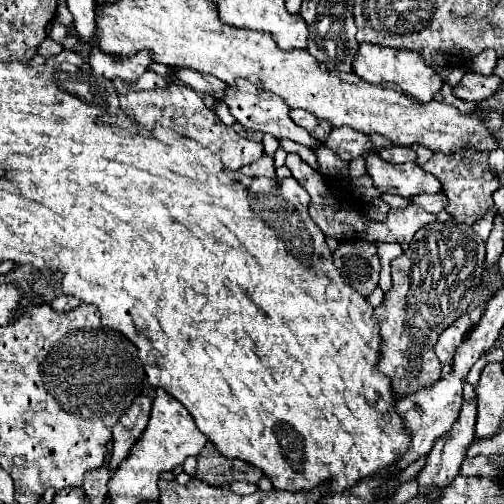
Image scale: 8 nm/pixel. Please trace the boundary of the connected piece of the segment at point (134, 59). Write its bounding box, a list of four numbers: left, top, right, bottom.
[90,51,152,81]

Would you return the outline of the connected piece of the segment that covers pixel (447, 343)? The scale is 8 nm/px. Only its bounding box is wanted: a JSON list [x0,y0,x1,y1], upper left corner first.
[434,315,472,365]

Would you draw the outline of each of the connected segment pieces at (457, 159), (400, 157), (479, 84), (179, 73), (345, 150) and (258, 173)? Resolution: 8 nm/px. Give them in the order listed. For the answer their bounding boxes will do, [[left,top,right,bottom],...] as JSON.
[[422,151,500,225],[378,145,416,163],[452,71,500,103],[172,67,226,97],[324,127,376,161],[240,155,274,177]]

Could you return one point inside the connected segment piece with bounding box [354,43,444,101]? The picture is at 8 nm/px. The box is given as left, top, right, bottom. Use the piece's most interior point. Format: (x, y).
(374, 64)

